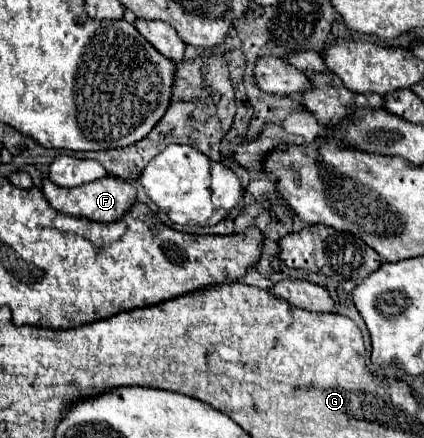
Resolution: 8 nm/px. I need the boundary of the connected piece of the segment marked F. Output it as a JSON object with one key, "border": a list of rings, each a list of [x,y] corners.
{"border":[[[111,174],[105,176],[105,178],[99,178],[95,182],[89,182],[89,184],[81,184],[77,188],[63,188],[63,186],[53,184],[49,178],[45,178],[43,180],[43,194],[45,194],[47,202],[57,212],[73,214],[73,216],[87,218],[87,220],[93,220],[93,222],[103,222],[103,224],[111,224],[111,222],[121,220],[125,216],[125,212],[129,212],[129,208],[137,202],[135,186],[127,180],[115,178]]]}

